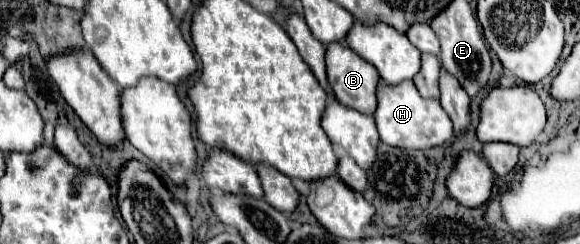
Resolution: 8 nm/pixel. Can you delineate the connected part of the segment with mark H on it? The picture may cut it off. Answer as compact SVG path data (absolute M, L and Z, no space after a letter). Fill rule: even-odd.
M406 80L398 86L388 86L384 82L378 82L376 86L376 128L380 134L380 140L388 146L396 148L408 148L408 150L424 150L432 146L440 146L454 138L452 122L448 114L442 110L438 98L422 98L414 86L412 80Z

